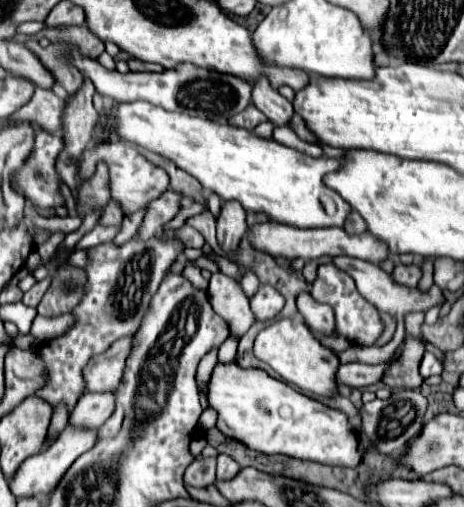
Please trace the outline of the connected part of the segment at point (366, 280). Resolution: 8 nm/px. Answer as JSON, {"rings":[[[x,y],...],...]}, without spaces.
{"rings":[[[333,259],[333,261],[343,261],[343,269],[341,269],[341,271],[347,271],[347,273],[353,277],[359,293],[361,293],[369,303],[373,303],[381,313],[395,313],[395,317],[399,317],[399,325],[401,325],[401,327],[403,327],[403,317],[405,317],[405,313],[409,313],[409,311],[421,311],[421,297],[423,297],[423,311],[427,311],[429,307],[439,305],[439,303],[445,301],[443,295],[441,295],[441,289],[439,289],[437,285],[433,285],[433,287],[429,289],[429,293],[421,293],[419,289],[407,289],[407,287],[403,287],[403,285],[397,285],[397,283],[391,279],[391,275],[385,273],[379,265],[363,260],[359,261],[359,259]]]}

